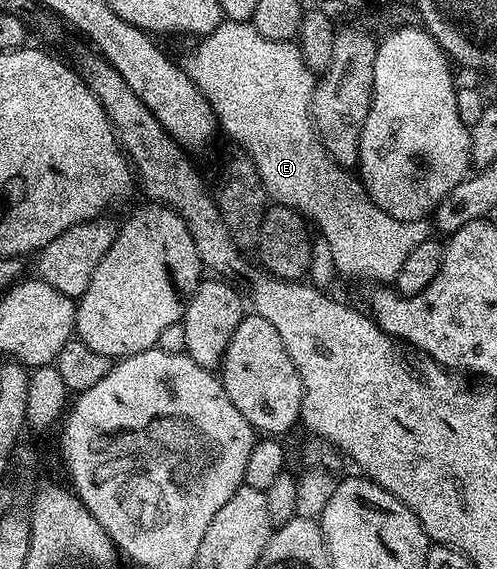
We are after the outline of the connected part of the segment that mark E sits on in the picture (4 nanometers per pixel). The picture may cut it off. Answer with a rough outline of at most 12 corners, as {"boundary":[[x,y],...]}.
{"boundary":[[223,18],[184,70],[341,278],[393,284],[431,238],[310,118],[294,41]]}

